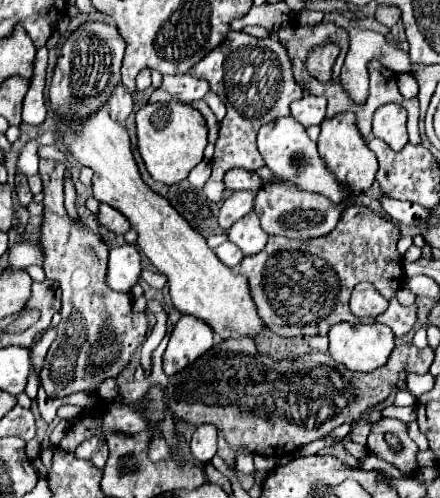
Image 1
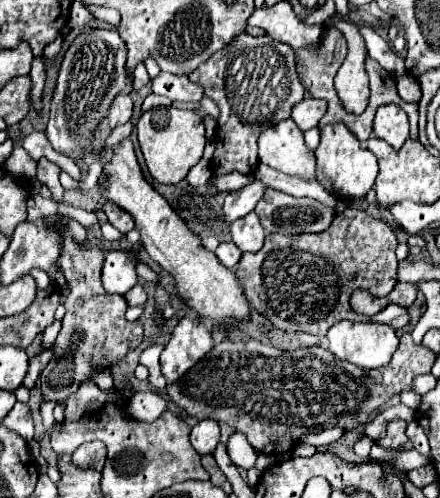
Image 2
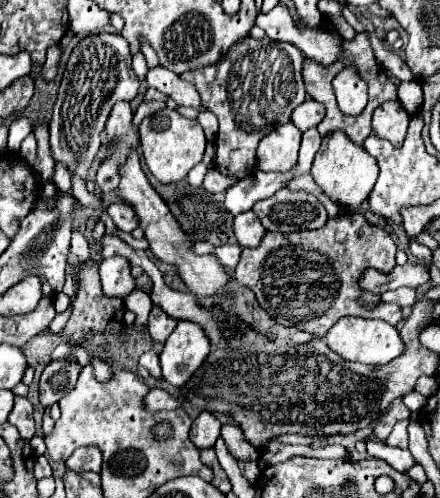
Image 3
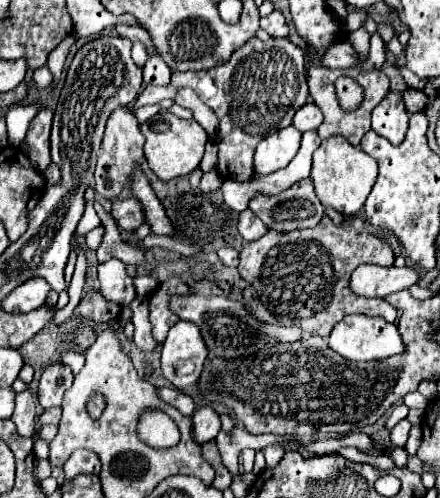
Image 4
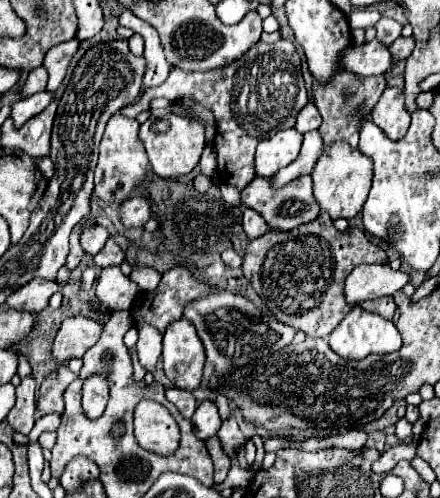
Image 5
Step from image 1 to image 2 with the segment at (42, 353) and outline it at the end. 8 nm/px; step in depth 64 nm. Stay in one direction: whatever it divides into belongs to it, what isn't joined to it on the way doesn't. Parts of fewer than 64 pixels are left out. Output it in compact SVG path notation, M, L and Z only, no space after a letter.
M55 320L50 326L48 326L43 332L43 341L41 349L49 349L55 342L57 335L61 329L62 320Z

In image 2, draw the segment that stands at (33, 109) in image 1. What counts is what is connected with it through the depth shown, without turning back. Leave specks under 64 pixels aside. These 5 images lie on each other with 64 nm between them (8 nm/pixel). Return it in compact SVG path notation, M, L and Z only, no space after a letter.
M34 58L32 62L32 70L30 70L30 78L32 78L32 104L40 110L40 94L44 88L44 80L46 80L46 66L44 66L44 58Z

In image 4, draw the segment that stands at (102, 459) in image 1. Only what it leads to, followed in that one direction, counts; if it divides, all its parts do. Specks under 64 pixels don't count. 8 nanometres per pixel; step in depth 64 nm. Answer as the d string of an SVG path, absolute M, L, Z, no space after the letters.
M76 450L64 464L64 478L74 480L80 474L100 474L100 460L94 452Z

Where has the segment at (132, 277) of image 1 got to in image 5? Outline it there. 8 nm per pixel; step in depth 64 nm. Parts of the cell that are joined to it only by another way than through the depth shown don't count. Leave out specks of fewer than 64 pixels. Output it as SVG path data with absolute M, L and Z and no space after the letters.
M118 266L104 268L96 280L96 298L108 312L130 310L136 302L140 288L128 276L120 272Z

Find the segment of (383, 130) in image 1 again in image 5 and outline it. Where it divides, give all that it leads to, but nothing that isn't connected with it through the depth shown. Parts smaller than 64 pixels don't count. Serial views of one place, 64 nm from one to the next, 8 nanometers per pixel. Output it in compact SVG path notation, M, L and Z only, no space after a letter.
M386 88L376 106L372 108L372 120L392 138L400 140L408 132L410 114L404 108L402 88Z

